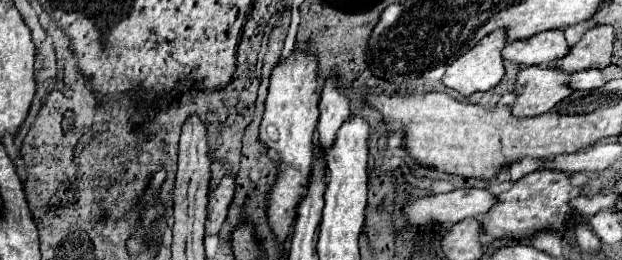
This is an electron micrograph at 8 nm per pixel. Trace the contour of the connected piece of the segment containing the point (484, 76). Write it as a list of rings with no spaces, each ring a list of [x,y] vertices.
[[[506,30],[486,34],[472,50],[454,60],[442,78],[448,88],[470,96],[476,90],[490,90],[504,78],[502,50],[508,44]]]

